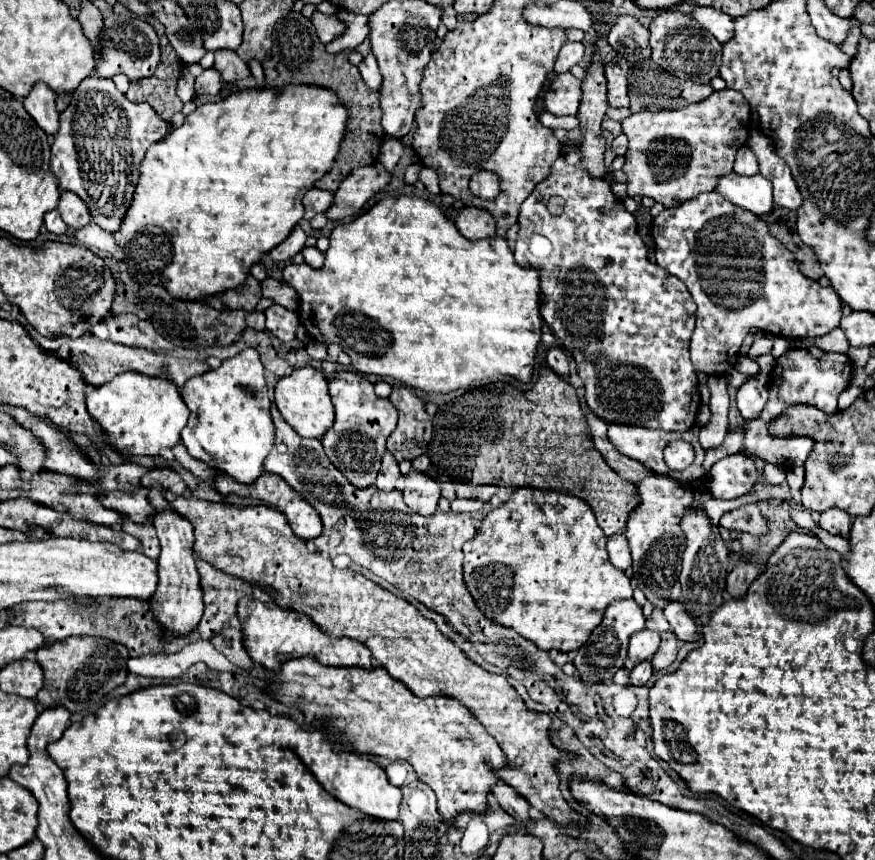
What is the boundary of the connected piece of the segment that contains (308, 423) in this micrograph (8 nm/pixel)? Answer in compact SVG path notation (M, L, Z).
M303 366L293 370L289 376L283 376L275 384L275 404L281 416L303 438L323 438L323 434L333 426L333 402L327 390L327 378L313 366Z

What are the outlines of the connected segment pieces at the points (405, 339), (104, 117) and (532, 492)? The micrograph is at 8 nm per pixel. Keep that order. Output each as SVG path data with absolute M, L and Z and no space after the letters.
M387 196L387 198L379 200L365 214L357 216L351 222L341 222L333 228L331 246L325 252L323 268L315 270L309 264L299 264L299 266L289 264L283 268L283 282L297 290L297 296L299 296L297 316L307 332L311 326L313 340L319 344L341 346L341 350L351 356L351 366L359 374L375 374L375 376L383 376L383 378L389 376L391 380L397 380L411 388L419 388L429 394L431 392L447 394L451 390L469 386L475 380L495 378L495 376L515 376L521 382L531 380L535 352L537 352L537 344L541 340L539 274L535 274L535 270L527 270L527 268L521 268L515 264L513 252L507 246L505 238L495 236L495 238L471 242L465 236L461 236L459 230L455 228L455 224L449 218L445 218L443 212L431 200L423 200L423 198L415 198L415 196Z
M89 76L85 78L77 90L73 90L69 106L59 116L59 130L53 136L51 144L51 172L55 174L61 190L73 190L89 208L91 218L105 232L115 234L123 224L123 214L127 214L131 206L131 198L135 194L139 182L139 166L147 152L147 148L165 138L169 126L155 110L147 104L129 102L113 84L113 80Z
M517 488L515 494L511 496L511 500L507 500L505 504L501 504L499 508L491 510L485 518L483 518L483 524L479 528L479 532L475 534L475 538L467 544L463 544L463 554L465 554L465 560L463 560L463 578L467 582L467 588L469 592L473 594L477 606L483 610L485 616L489 616L493 622L497 624L503 624L503 626L511 626L515 628L519 634L523 634L527 640L535 642L541 650L551 650L551 648L557 648L561 652L571 652L571 650L577 650L581 648L589 634L599 626L601 618L603 618L603 612L605 608L613 602L613 600L619 600L619 598L631 598L633 596L633 588L631 588L631 582L627 578L627 574L619 568L615 568L611 562L609 562L609 554L607 554L607 536L603 534L603 530L599 530L599 524L591 512L591 506L587 506L587 502L579 500L579 498L571 498L569 494L559 494L559 492L551 492L551 490L539 490L539 488Z

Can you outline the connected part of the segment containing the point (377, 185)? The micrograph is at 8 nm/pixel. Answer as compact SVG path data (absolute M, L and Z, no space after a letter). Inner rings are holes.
M381 162L355 168L335 192L333 206L325 212L329 220L345 220L353 218L363 204L379 190L383 190L391 180L391 172L385 170Z

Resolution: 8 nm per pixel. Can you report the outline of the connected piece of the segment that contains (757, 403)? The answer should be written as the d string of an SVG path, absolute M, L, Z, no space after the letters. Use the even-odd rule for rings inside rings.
M759 372L751 376L739 390L737 390L737 408L741 416L747 418L757 418L761 410L767 404L769 398L769 388L767 388L767 372Z

